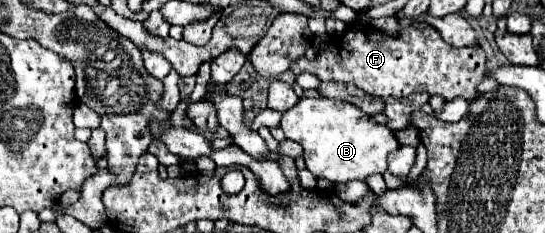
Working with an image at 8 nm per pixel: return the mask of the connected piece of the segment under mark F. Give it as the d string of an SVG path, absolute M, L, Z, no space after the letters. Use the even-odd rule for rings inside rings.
M349 25L331 45L311 63L305 57L291 65L295 75L309 71L321 81L353 83L373 97L407 97L411 93L441 95L445 101L463 97L473 101L479 97L477 85L485 77L485 51L481 47L453 47L441 39L437 29L425 25L421 29L405 27L399 37L389 37L371 25Z

